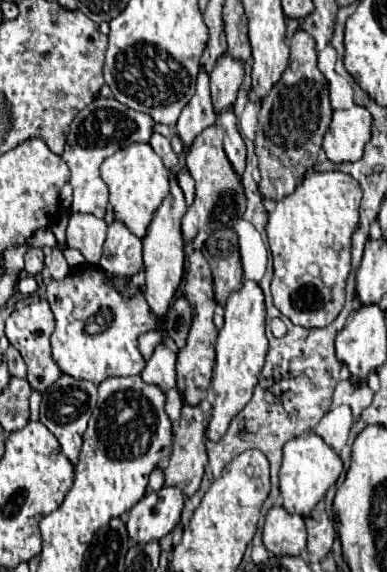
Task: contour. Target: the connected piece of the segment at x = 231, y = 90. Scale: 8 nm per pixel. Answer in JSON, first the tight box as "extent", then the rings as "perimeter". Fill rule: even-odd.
{"extent":[211,53,243,111],"perimeter":[[[229,53],[221,55],[211,71],[211,97],[215,111],[227,109],[237,99],[237,89],[243,81],[243,65]]]}

